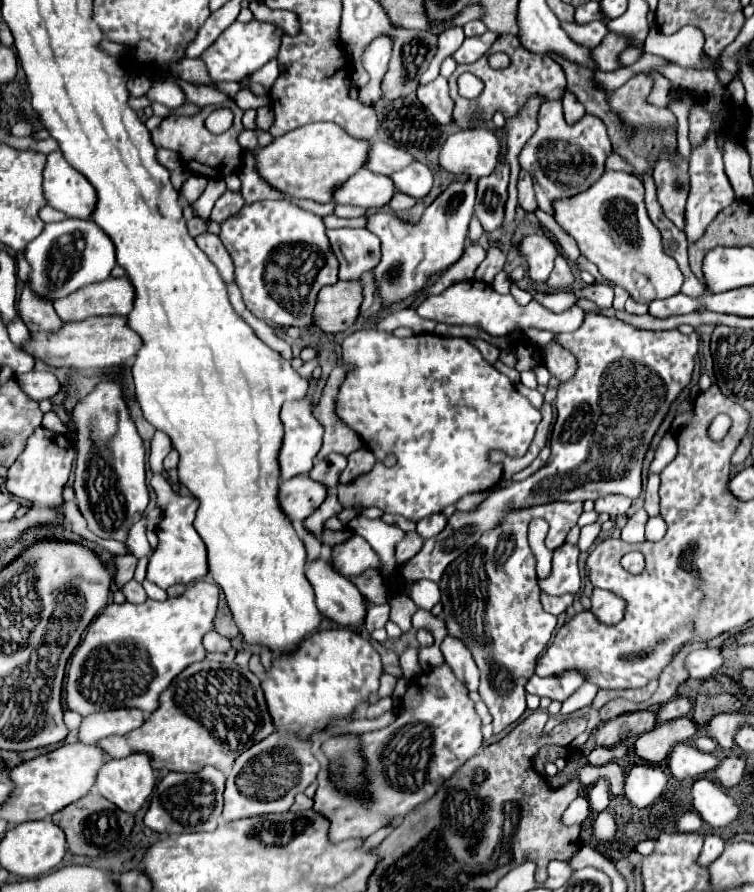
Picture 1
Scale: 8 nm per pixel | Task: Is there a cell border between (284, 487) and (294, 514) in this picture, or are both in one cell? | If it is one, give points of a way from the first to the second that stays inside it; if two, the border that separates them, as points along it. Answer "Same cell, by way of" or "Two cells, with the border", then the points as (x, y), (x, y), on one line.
Same cell, by way of (286, 503)

